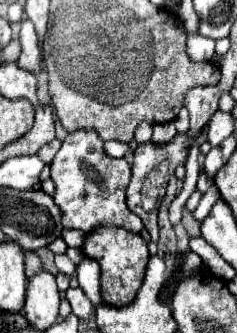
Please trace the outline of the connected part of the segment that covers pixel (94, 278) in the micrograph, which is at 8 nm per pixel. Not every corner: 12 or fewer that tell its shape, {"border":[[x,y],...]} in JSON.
{"border":[[84,258],[78,282],[94,306],[100,298],[100,266]]}

